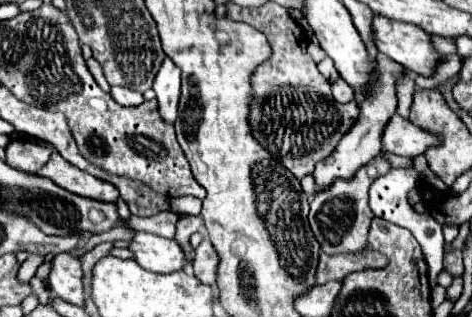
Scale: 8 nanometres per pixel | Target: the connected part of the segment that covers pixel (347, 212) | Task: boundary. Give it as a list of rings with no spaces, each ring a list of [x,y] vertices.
[[[377,156],[369,164],[365,164],[353,180],[337,180],[331,188],[315,194],[309,212],[309,224],[325,254],[335,256],[343,252],[361,252],[363,248],[367,248],[367,232],[375,216],[367,204],[367,192],[371,182],[381,174],[387,174],[389,170],[391,164],[383,156]]]

